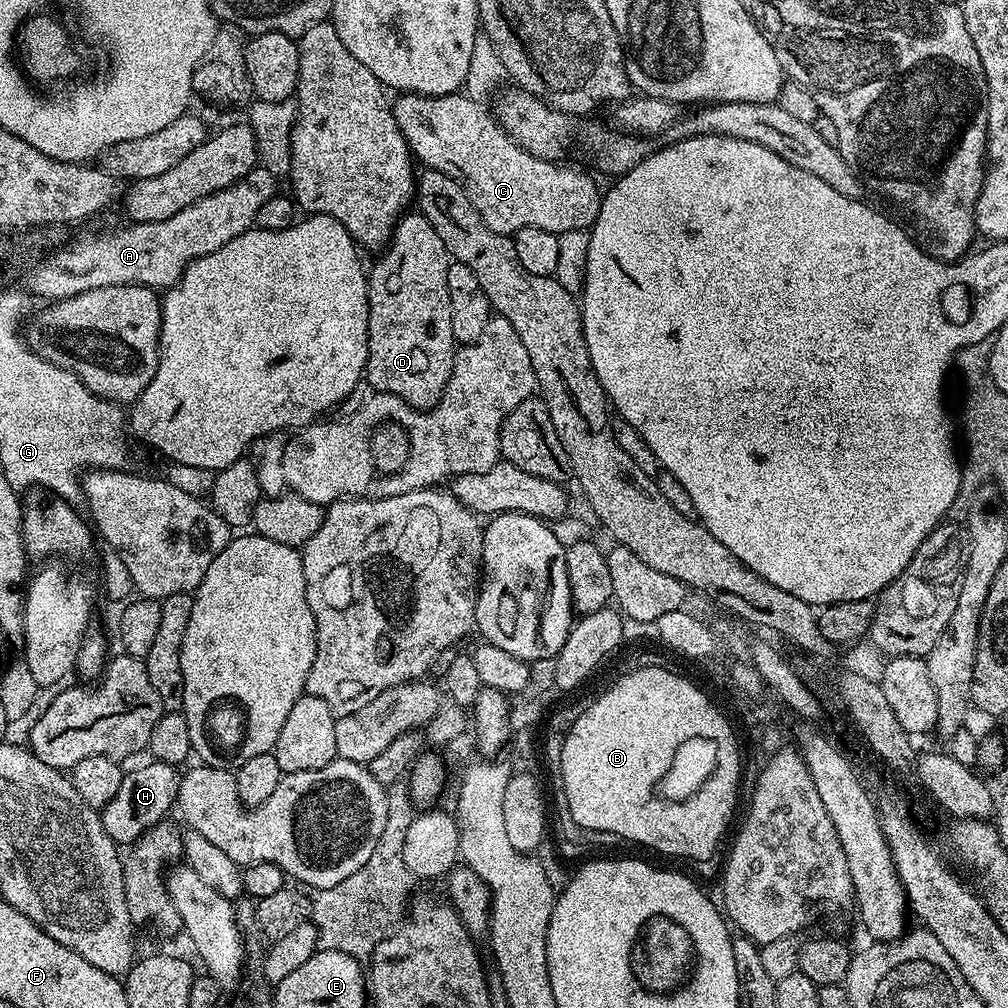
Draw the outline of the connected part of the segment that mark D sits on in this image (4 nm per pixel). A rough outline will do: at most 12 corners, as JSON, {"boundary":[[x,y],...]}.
{"boundary":[[412,210],[368,273],[372,392],[450,382],[450,257]]}

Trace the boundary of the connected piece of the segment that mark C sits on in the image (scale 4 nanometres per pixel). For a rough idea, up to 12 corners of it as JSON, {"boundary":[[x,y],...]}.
{"boundary":[[467,94],[395,98],[413,157],[490,230],[591,229],[602,188]]}

